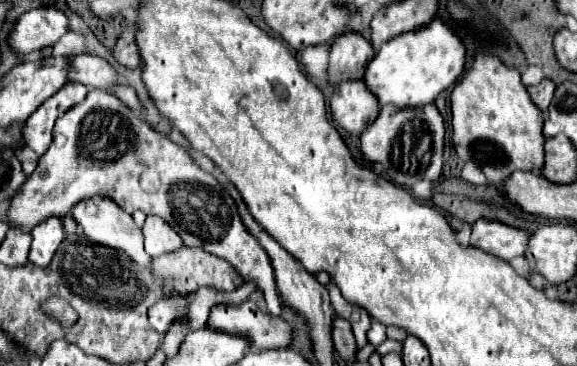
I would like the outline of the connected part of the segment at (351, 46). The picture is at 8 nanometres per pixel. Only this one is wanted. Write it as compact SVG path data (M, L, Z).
M345 33L337 37L329 51L329 83L339 85L343 81L363 79L367 63L373 59L375 51L367 39L357 33Z

